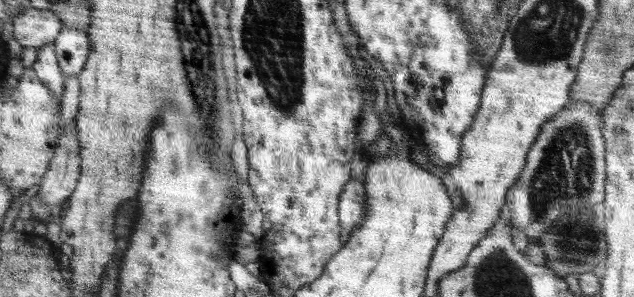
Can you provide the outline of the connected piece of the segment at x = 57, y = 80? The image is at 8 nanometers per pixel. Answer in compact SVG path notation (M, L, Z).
M53 42L37 48L37 58L33 63L33 69L38 79L40 79L44 87L50 92L50 95L57 99L60 109L61 98L65 91L64 79L66 77L61 75L55 50L56 44Z

